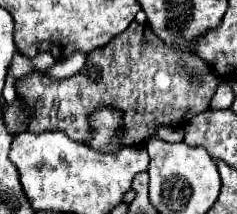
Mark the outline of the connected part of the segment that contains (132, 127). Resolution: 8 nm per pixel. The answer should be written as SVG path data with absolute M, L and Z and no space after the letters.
M136 21L130 23L130 27L116 35L112 41L108 41L104 47L94 49L88 53L88 61L84 69L80 69L76 75L68 79L50 79L42 73L30 73L28 77L22 77L16 81L16 89L20 97L30 101L34 107L34 117L28 125L28 131L64 131L70 139L76 139L80 143L86 143L88 139L88 113L96 109L98 105L110 105L126 113L126 145L140 145L150 137L150 133L158 125L172 125L172 127L184 127L186 121L190 121L194 115L206 111L210 107L210 99L218 87L220 79L214 75L214 71L208 67L206 61L196 57L194 53L184 51L182 47L176 49L176 45L164 45L160 37L156 37L148 23L140 25Z

